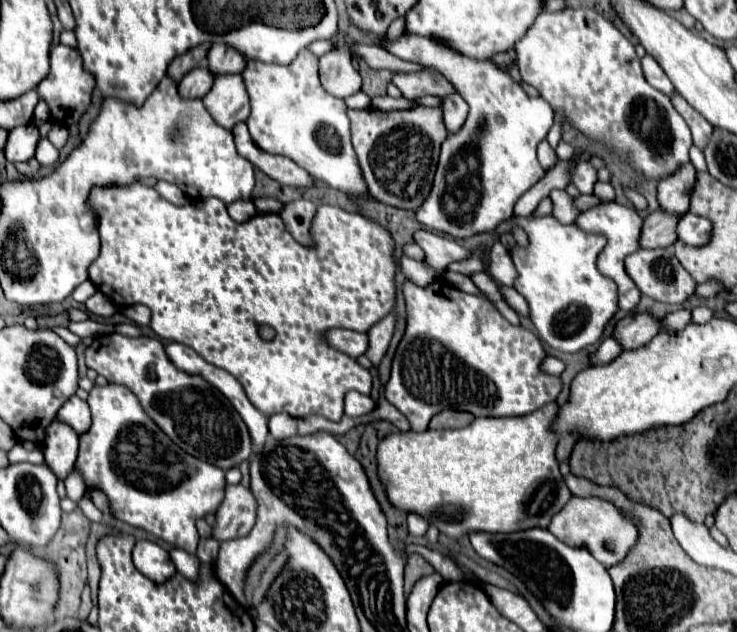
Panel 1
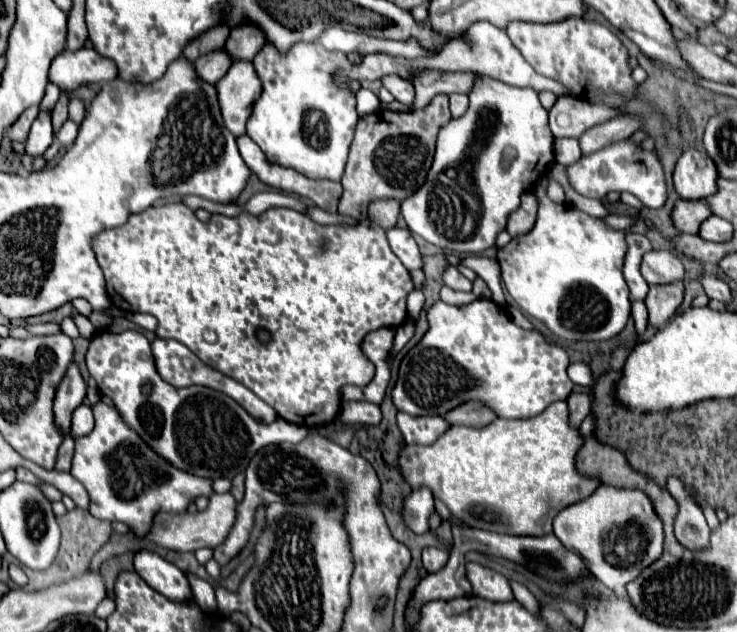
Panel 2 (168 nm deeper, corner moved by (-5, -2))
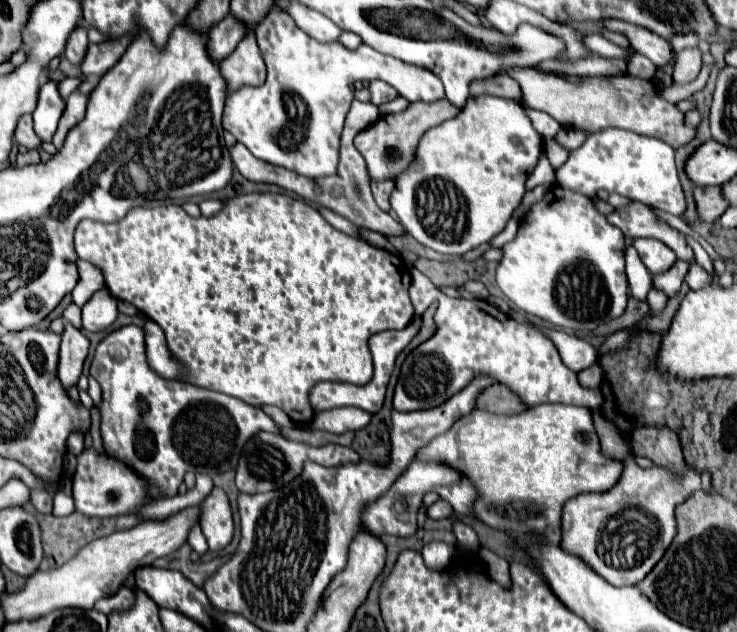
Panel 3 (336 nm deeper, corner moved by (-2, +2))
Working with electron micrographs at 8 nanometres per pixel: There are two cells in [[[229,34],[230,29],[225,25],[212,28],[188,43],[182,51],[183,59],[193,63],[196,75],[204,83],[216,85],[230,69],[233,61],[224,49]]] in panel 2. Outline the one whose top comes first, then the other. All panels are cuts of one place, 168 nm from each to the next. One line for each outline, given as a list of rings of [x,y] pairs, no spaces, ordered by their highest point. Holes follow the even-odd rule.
[[[225,25],[212,28],[212,31],[205,32],[205,34],[192,40],[192,43],[187,44],[187,47],[182,51],[183,59],[188,60],[189,63],[196,63],[200,56],[224,49],[229,34],[230,29]]]
[[[221,49],[200,56],[199,60],[193,63],[193,68],[199,80],[210,85],[216,85],[218,80],[227,74],[232,62],[232,58],[226,53],[226,50]]]

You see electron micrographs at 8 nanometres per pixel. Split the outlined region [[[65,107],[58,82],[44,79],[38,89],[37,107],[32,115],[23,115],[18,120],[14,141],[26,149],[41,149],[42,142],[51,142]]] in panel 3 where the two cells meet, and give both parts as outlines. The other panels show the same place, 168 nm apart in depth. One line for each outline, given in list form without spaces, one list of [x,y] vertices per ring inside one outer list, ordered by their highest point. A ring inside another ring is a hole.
[[[44,79],[38,89],[37,107],[32,112],[34,129],[42,142],[51,142],[65,107],[58,82]]]
[[[23,115],[16,126],[14,141],[26,149],[41,149],[42,141],[34,129],[32,115]]]

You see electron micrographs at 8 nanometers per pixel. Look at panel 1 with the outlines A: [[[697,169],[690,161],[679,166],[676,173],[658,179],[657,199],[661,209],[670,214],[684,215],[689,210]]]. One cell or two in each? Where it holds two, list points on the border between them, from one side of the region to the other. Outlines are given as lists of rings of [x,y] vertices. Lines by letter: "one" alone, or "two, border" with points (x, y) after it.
A: one

